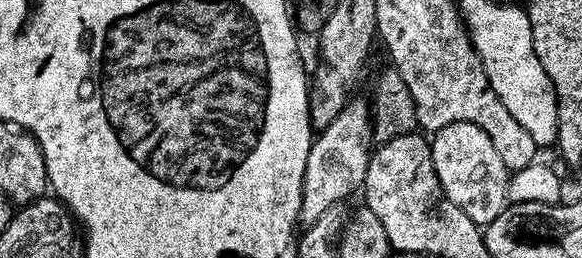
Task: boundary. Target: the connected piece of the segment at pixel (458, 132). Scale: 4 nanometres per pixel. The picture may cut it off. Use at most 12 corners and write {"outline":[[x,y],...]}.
{"outline":[[477,125],[429,139],[443,195],[480,229],[509,206],[509,172]]}

